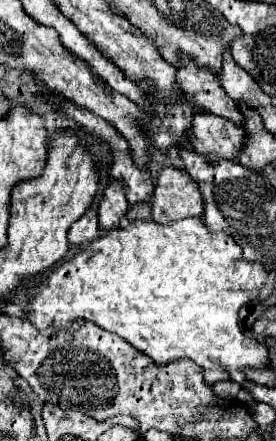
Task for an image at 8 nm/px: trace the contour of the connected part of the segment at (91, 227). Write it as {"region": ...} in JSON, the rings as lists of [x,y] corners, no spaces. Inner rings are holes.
{"region":[[[90,206],[84,212],[84,220],[78,220],[78,222],[74,222],[70,226],[70,230],[68,230],[68,242],[76,244],[76,246],[86,246],[92,240],[96,240],[96,236],[100,236],[98,216],[96,216],[96,210]]]}

